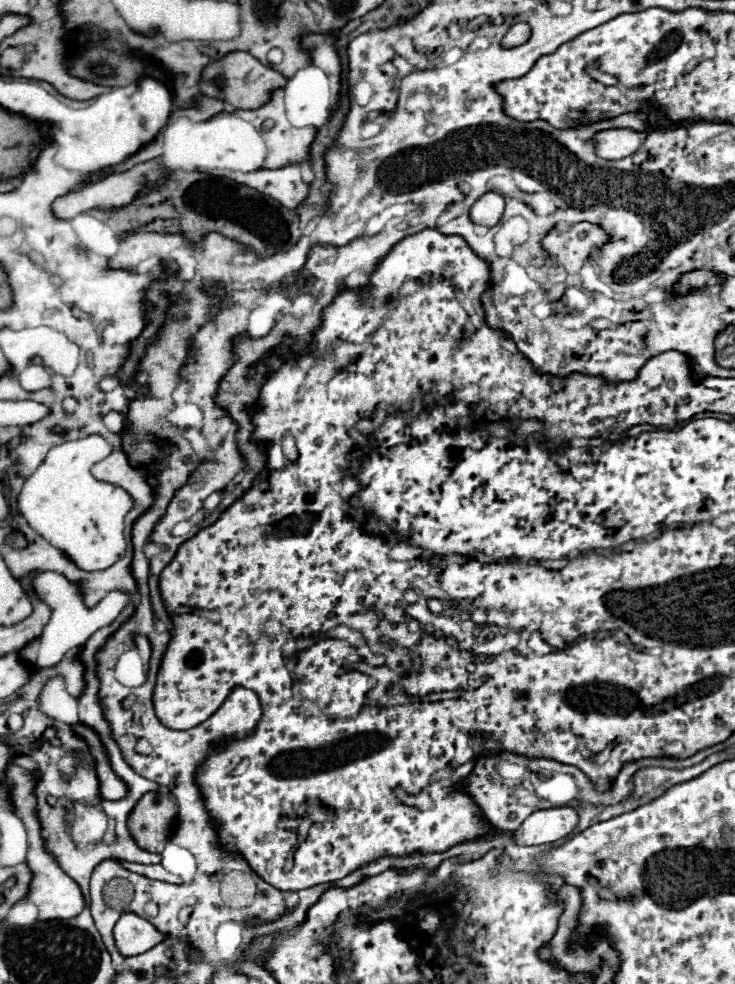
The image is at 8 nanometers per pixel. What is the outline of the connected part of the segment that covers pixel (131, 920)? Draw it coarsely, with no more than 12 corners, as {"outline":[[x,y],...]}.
{"outline":[[125,912],[113,928],[123,956],[159,944],[161,932],[145,918]]}

